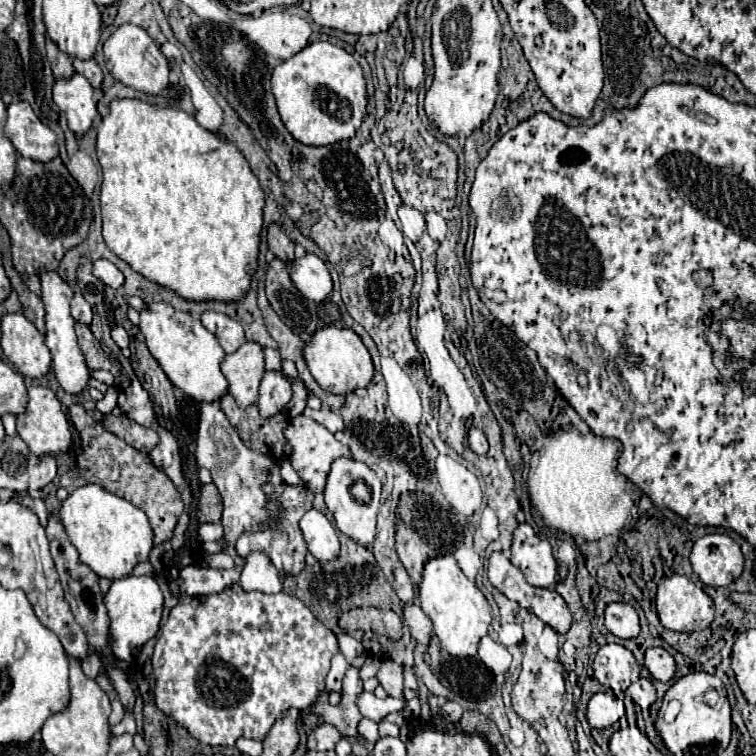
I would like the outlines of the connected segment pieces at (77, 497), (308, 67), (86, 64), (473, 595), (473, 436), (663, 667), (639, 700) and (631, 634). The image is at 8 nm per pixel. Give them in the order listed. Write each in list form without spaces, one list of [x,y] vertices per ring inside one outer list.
[[[87,484],[69,494],[67,500],[61,502],[59,520],[63,522],[71,544],[77,548],[79,560],[87,564],[97,576],[109,580],[129,576],[139,562],[149,558],[153,548],[153,530],[145,512],[125,498],[119,498],[95,484]]]
[[[311,42],[299,54],[275,66],[271,92],[285,128],[307,146],[351,140],[365,116],[367,92],[361,66],[349,52],[329,42]]]
[[[75,58],[73,68],[75,68],[77,74],[83,74],[93,88],[101,88],[103,74],[101,74],[101,68],[99,68],[99,64],[95,60],[77,60]]]
[[[453,556],[431,558],[425,564],[423,580],[419,584],[419,600],[423,612],[433,622],[433,632],[439,638],[443,650],[447,650],[451,656],[457,658],[467,658],[477,654],[477,644],[491,626],[491,606],[485,600],[483,592],[477,590],[475,582],[471,582],[461,572]]]
[[[471,428],[467,440],[469,440],[469,448],[475,454],[487,454],[487,438],[479,428]]]
[[[649,648],[645,652],[645,668],[655,680],[667,682],[675,676],[675,660],[665,648]]]
[[[639,678],[637,682],[633,682],[627,688],[627,694],[633,698],[633,702],[637,706],[641,707],[645,723],[647,725],[651,724],[650,707],[657,700],[657,694],[655,694],[655,688],[653,688],[651,680],[649,678]]]
[[[611,602],[605,608],[605,628],[617,638],[635,638],[639,634],[637,610],[627,602]]]

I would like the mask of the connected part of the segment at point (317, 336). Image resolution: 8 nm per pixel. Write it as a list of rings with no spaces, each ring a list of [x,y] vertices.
[[[327,326],[317,330],[303,350],[305,362],[317,384],[331,394],[349,394],[357,388],[367,388],[373,380],[373,360],[361,338],[351,328]]]

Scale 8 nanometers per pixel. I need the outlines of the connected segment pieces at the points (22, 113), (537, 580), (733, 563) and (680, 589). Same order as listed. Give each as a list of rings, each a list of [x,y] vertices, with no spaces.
[[[17,102],[9,106],[5,134],[23,158],[49,162],[59,154],[55,132],[41,124],[27,102]]]
[[[519,524],[513,532],[511,562],[525,574],[531,586],[553,588],[557,582],[557,564],[551,544],[541,540],[529,524]]]
[[[709,534],[693,544],[691,566],[703,584],[729,586],[743,572],[743,554],[731,536]]]
[[[673,574],[657,588],[657,614],[667,630],[699,632],[713,622],[713,600],[689,578]]]

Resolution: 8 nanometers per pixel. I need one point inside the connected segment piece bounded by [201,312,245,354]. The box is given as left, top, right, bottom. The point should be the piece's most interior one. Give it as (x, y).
(229, 332)

